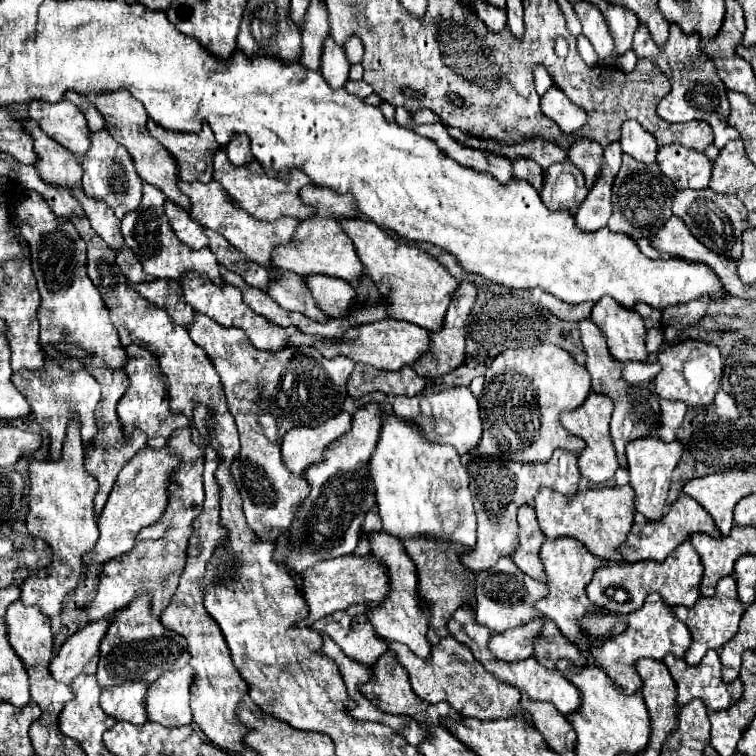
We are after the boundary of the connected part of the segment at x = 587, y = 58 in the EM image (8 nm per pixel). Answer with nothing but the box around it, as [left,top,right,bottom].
[578,36,598,66]

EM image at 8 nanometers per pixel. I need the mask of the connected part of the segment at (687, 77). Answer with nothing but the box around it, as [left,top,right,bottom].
[652,26,738,148]

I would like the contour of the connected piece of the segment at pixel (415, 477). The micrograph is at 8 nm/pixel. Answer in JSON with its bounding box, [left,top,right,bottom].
[368,408,476,548]

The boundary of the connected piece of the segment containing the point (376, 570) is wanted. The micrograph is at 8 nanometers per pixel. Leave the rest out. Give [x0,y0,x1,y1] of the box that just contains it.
[296,554,386,628]

